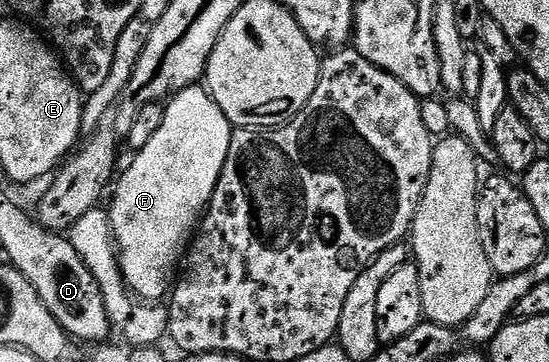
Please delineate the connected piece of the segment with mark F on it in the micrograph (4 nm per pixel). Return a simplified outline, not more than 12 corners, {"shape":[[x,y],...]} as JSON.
{"shape":[[206,89],[166,103],[114,187],[136,299],[168,297],[227,159]]}

